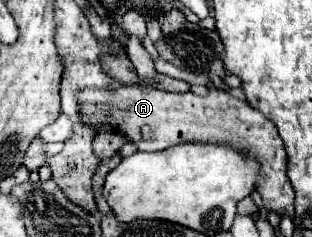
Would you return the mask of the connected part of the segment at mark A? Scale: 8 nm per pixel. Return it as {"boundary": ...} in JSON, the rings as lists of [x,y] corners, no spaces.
{"boundary":[[[121,86],[115,88],[83,88],[75,94],[79,102],[81,122],[87,126],[111,126],[111,130],[123,134],[127,142],[133,142],[137,150],[155,152],[183,142],[199,144],[223,144],[237,148],[245,156],[253,156],[259,162],[257,192],[261,194],[263,208],[275,210],[281,216],[293,216],[293,186],[287,178],[287,152],[277,126],[265,118],[259,110],[251,108],[245,100],[233,98],[221,90],[209,90],[207,96],[197,94],[171,94],[151,86]]]}

